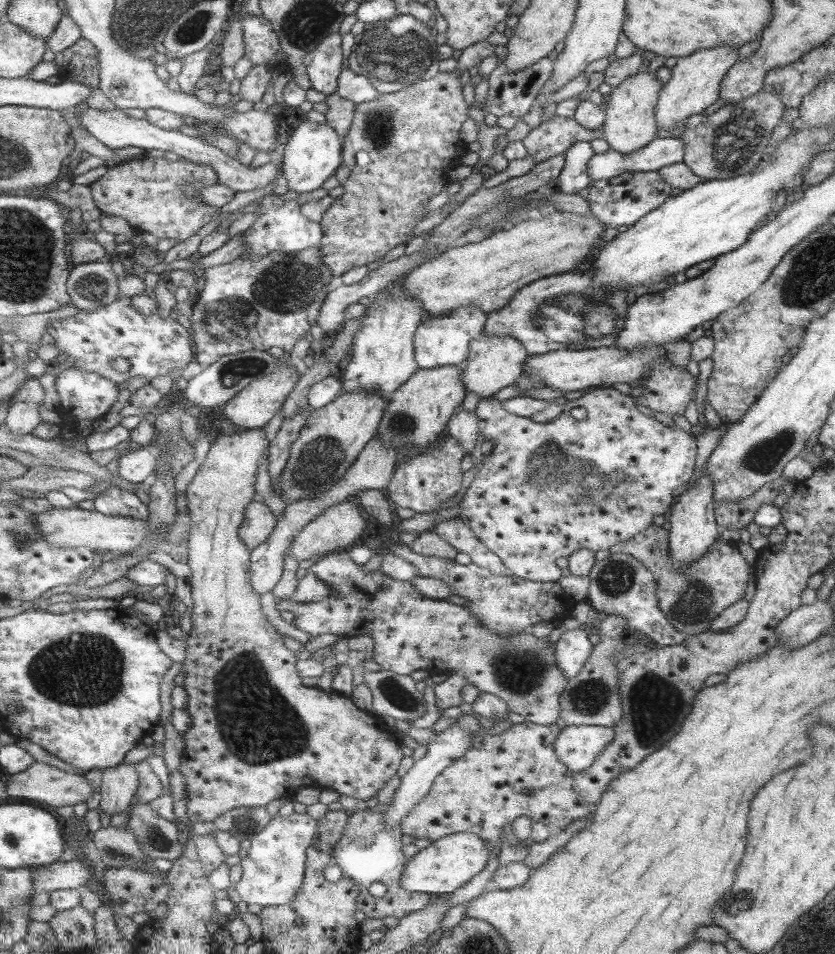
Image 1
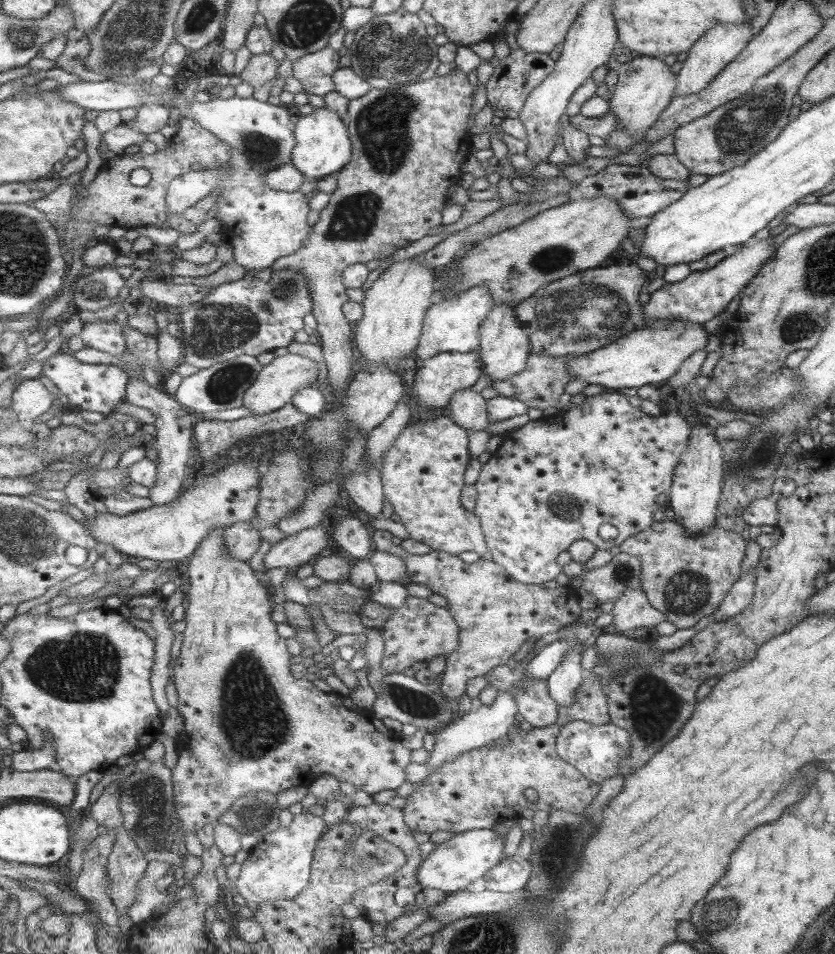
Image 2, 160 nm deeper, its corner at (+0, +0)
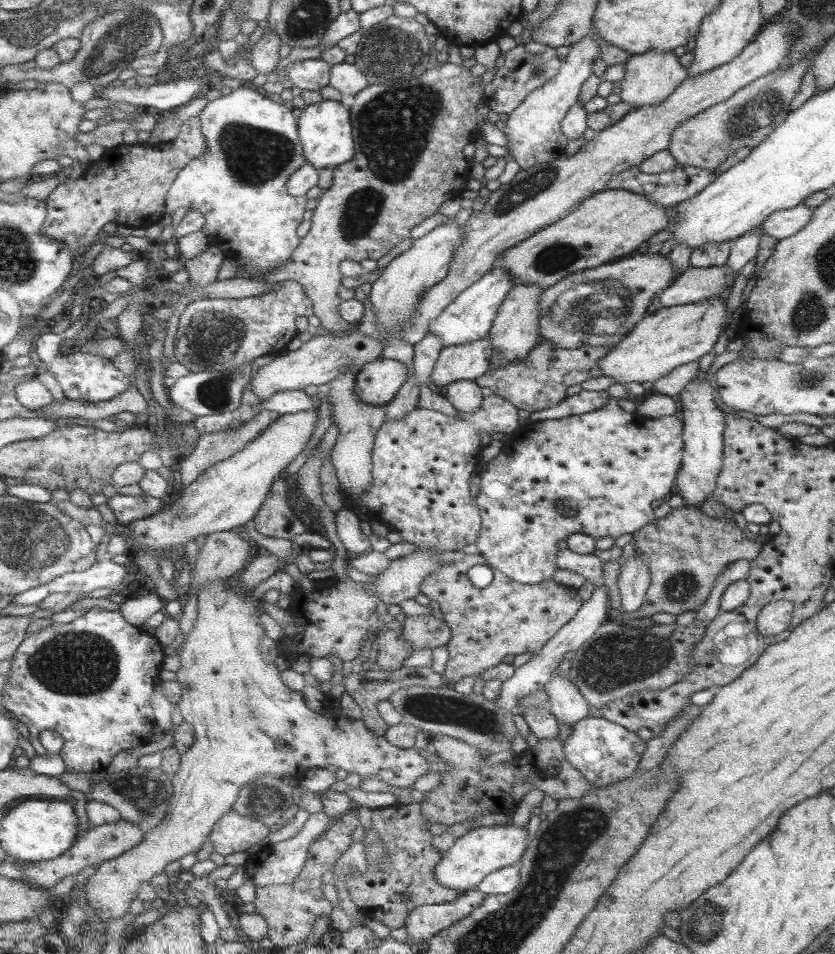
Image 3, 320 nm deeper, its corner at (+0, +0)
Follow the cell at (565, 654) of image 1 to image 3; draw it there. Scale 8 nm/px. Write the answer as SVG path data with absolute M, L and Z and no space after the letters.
M565 673L553 676L545 688L550 694L549 709L560 723L568 724L574 729L580 720L592 716L589 701Z

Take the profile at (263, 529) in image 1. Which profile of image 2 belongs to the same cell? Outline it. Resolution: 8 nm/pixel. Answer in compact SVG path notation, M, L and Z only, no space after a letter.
M241 522L227 529L225 534L225 544L227 552L233 559L248 562L257 552L264 539L261 538L259 530L253 528L251 522Z

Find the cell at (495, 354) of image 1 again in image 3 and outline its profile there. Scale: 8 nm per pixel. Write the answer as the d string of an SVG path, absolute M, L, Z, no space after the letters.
M529 284L529 286L515 286L512 293L501 307L499 316L494 322L489 334L493 346L497 352L501 352L502 363L523 362L532 350L542 341L540 336L541 312L540 302L543 296L543 288Z

